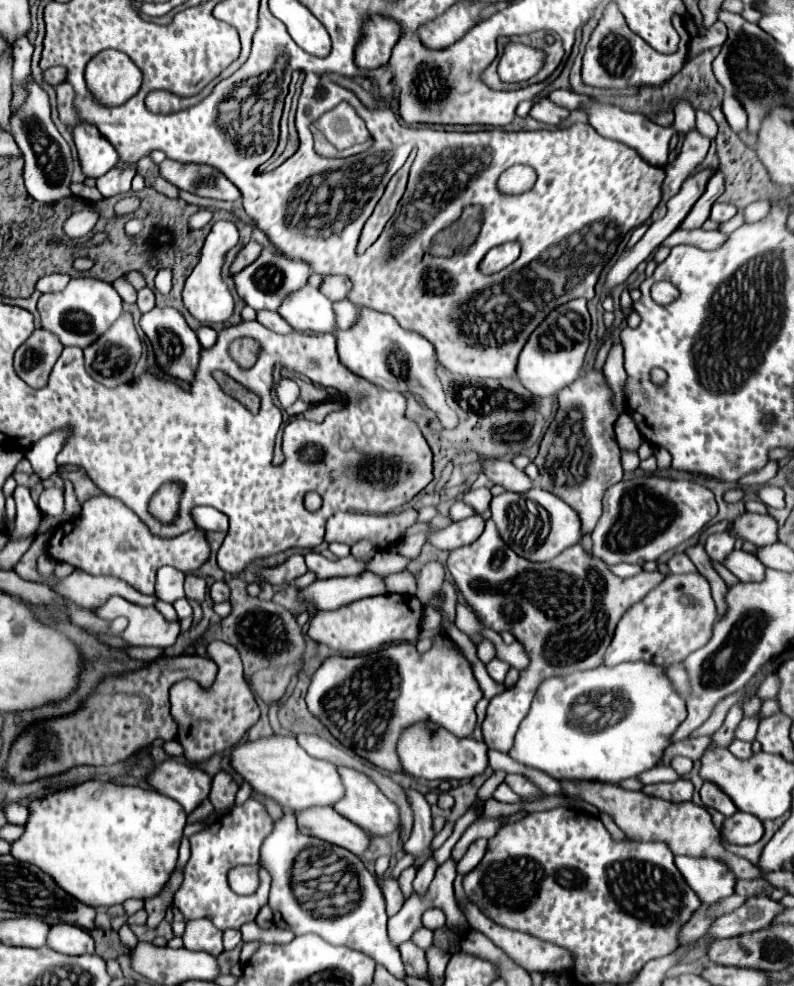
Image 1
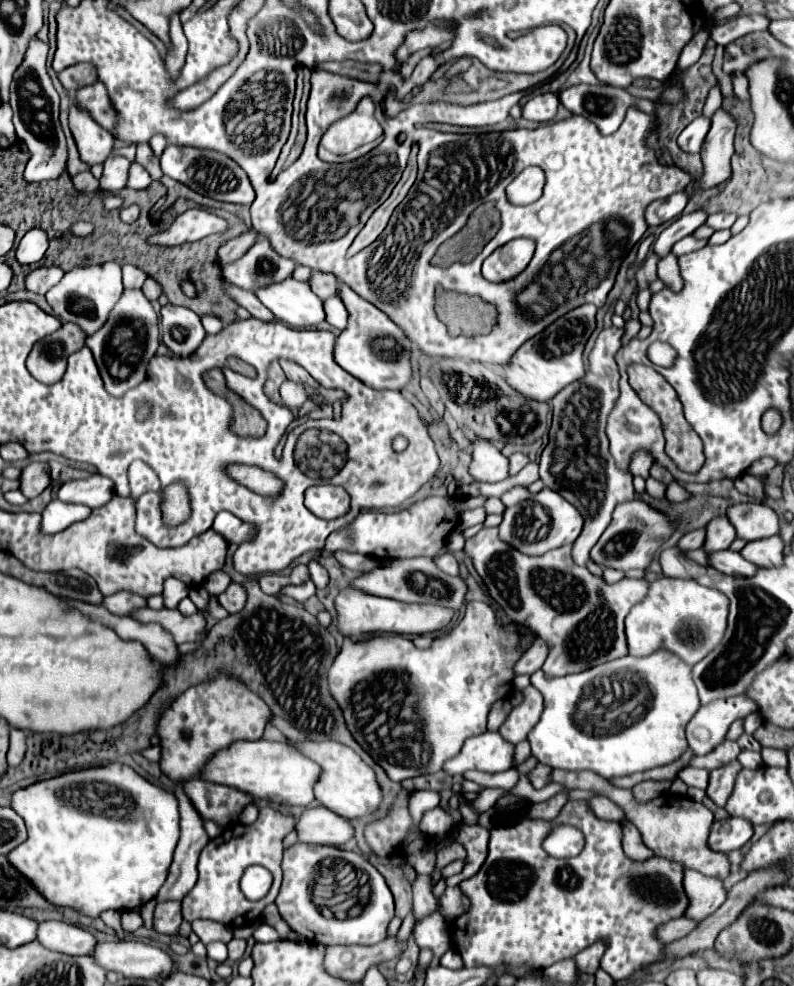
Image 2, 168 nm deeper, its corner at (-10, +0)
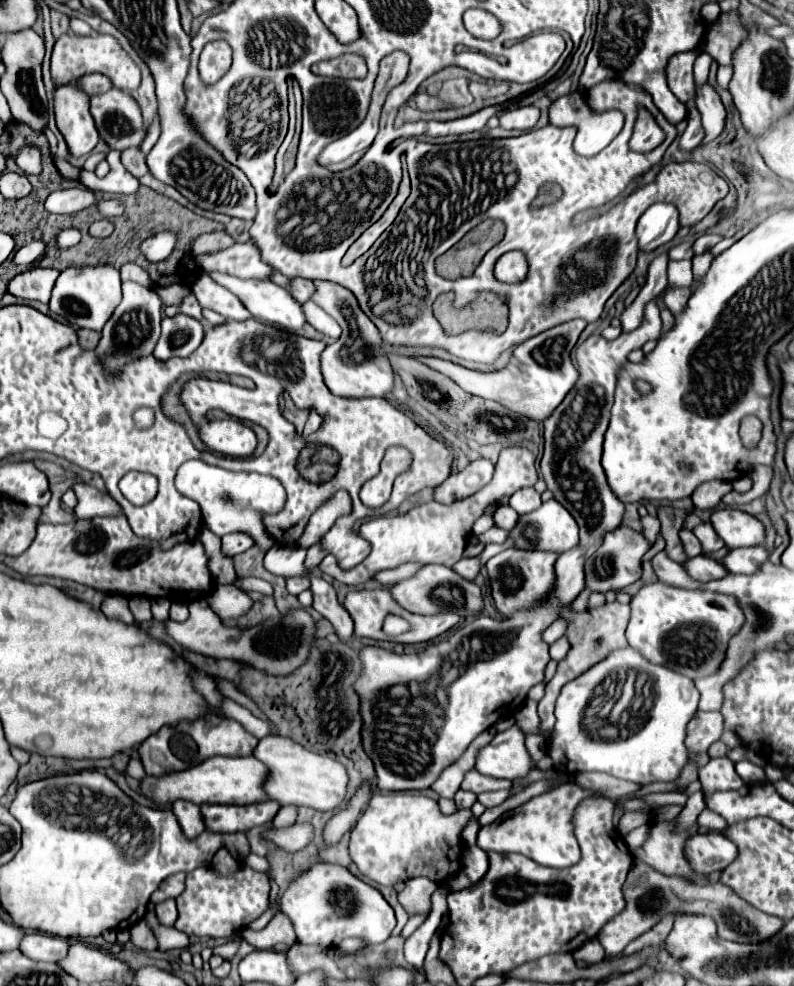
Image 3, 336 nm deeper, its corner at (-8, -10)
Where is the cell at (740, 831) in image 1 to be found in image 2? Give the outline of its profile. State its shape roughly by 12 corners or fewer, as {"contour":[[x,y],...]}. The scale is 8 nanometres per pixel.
{"contour":[[746,818],[716,820],[710,848],[732,852],[754,834]]}

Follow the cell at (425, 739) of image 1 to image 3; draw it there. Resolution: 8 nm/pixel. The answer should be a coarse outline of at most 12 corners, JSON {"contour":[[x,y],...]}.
{"contour":[[512,726],[480,750],[476,770],[522,778],[534,768]]}

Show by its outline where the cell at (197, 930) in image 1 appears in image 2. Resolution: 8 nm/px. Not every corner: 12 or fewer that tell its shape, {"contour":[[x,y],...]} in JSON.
{"contour":[[224,942],[206,944],[208,958],[226,962],[228,948]]}

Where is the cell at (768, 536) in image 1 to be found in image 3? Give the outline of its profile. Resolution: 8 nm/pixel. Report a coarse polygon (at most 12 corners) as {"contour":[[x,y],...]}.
{"contour":[[724,508],[710,524],[728,548],[758,546],[764,526],[754,516]]}

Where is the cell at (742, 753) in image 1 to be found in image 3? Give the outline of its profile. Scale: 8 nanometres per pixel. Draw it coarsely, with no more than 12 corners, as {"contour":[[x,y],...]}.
{"contour":[[736,764],[736,772],[748,786],[768,782],[760,766]]}

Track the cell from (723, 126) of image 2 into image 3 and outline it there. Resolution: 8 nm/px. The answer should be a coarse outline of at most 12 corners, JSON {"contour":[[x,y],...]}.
{"contour":[[696,84],[706,144],[724,130],[726,110],[710,84]]}

